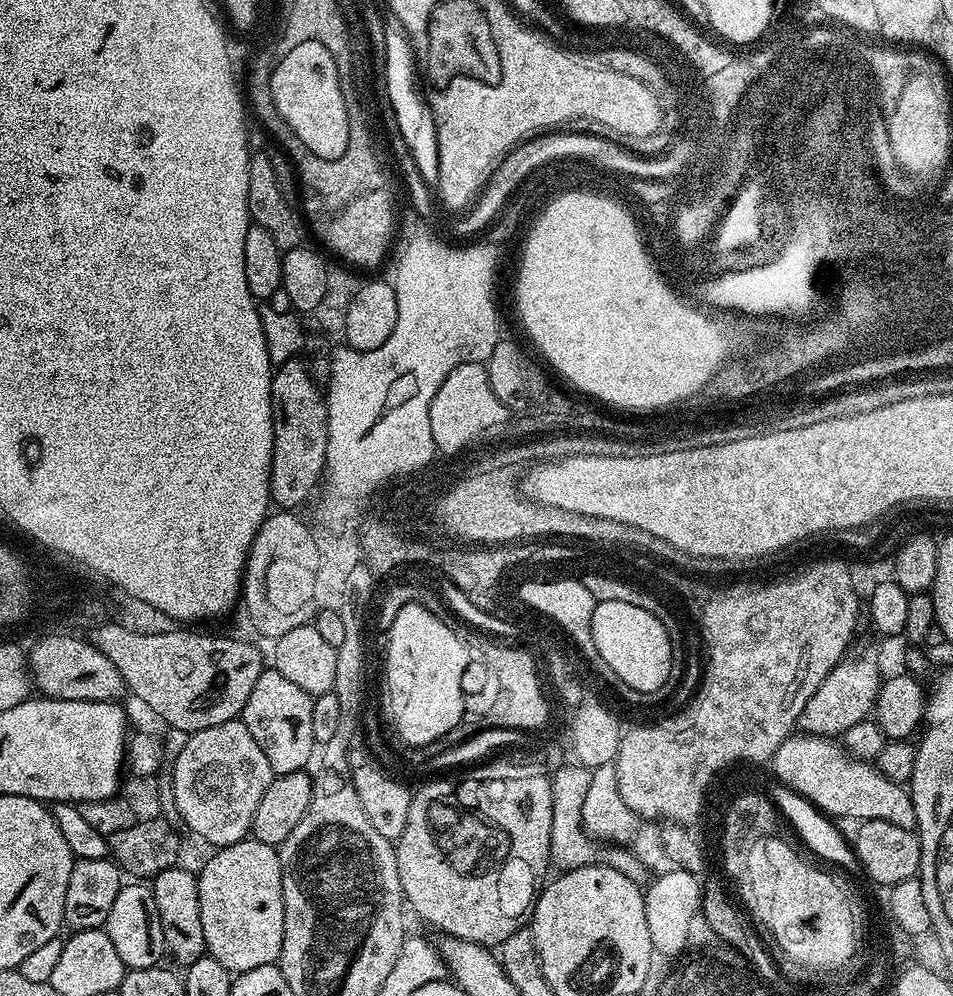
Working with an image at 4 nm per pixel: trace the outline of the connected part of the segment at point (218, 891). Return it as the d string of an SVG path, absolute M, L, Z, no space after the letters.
M245 838L227 844L224 848L216 848L213 856L204 864L204 869L199 869L196 881L198 882L198 906L202 910L202 938L207 955L214 957L226 970L233 974L239 974L246 970L254 970L254 966L266 966L276 964L282 950L282 938L284 937L284 907L282 906L282 866L280 865L279 851L273 845L266 842L258 842L255 838Z

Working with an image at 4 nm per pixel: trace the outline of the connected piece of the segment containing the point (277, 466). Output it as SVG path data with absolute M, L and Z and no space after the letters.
M303 359L287 360L285 364L279 365L272 374L272 433L274 434L274 442L272 443L272 469L270 470L271 490L269 499L271 503L282 510L294 510L298 505L304 503L313 492L315 486L321 483L324 476L324 463L326 462L326 442L328 441L328 401L325 393L322 391L321 385L315 376L312 375L309 365L303 364Z

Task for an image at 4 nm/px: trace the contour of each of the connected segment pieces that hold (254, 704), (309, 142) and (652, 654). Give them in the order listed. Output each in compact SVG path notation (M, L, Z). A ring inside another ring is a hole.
M275 666L265 667L258 682L254 682L254 690L250 690L250 698L246 698L242 713L244 725L254 742L262 746L262 754L266 754L266 762L270 762L276 776L307 769L313 759L317 743L310 714L312 702L313 697L308 696L306 690L294 686Z
M320 41L296 44L275 61L272 76L274 104L290 130L319 158L337 160L346 154L349 127L346 105L339 89L338 70L330 50Z
M609 598L597 603L592 615L592 637L602 662L614 670L617 680L634 690L652 691L670 675L671 640L662 622L653 613L630 605L623 598Z

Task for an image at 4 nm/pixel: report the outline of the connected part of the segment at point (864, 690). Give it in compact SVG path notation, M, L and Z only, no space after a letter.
M855 648L833 666L830 674L822 678L822 686L810 694L810 702L806 702L798 721L801 733L840 738L846 730L850 730L850 726L858 726L858 722L873 715L882 683L880 668L876 665L876 652L872 648Z

